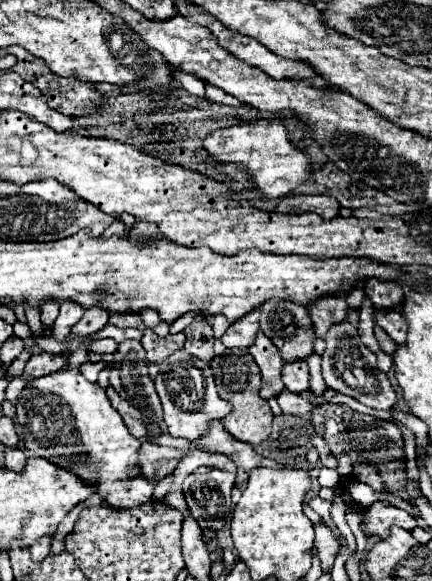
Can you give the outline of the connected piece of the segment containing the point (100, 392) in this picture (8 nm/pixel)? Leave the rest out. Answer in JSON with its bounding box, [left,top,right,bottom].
[16,344,154,508]

